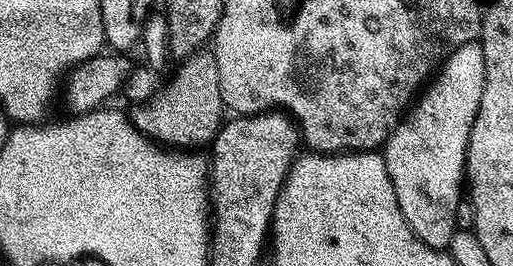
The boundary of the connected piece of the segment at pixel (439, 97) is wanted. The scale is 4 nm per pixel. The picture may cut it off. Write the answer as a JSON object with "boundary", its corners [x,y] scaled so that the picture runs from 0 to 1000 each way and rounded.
{"boundary":[[[932,154],[904,162],[904,177],[897,177],[864,226],[850,286],[828,323],[827,346],[813,368],[805,406],[764,489],[749,549],[756,658],[764,673],[780,793],[799,865],[828,921],[844,936],[875,940],[877,906],[889,872],[889,778],[904,748],[908,556],[920,462],[928,447],[928,417],[936,402],[936,372],[943,357],[945,308],[947,256],[938,165]]]}

